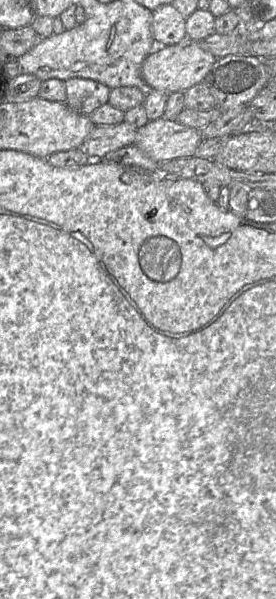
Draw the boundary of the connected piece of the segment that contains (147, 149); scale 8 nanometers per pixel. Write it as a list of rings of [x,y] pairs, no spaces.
[[[166,118],[149,120],[138,128],[134,144],[158,163],[195,156],[202,141],[199,129]]]

